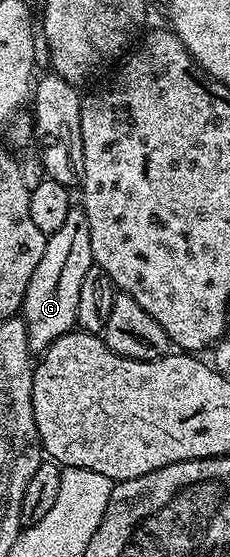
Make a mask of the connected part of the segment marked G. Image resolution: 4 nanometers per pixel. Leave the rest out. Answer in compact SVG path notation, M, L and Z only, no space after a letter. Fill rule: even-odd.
M73 208L69 216L65 216L65 224L47 235L45 256L41 256L41 264L33 271L23 297L21 317L27 326L29 348L33 352L47 350L53 340L76 329L77 296L81 292L81 280L85 280L85 272L89 272L92 264L87 214L82 208Z

